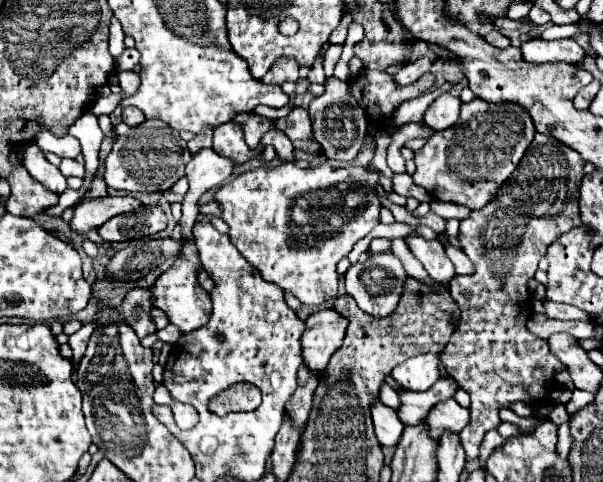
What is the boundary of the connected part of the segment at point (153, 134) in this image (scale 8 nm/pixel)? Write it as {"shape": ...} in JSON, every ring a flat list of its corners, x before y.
{"shape":[[144,121,142,125,134,127,132,133,120,135,106,157,106,185,112,189,122,189,128,193,158,193,170,189,178,179,184,177,184,167,190,161,190,151,186,141,174,137,164,141,162,137,162,123,158,121]]}

